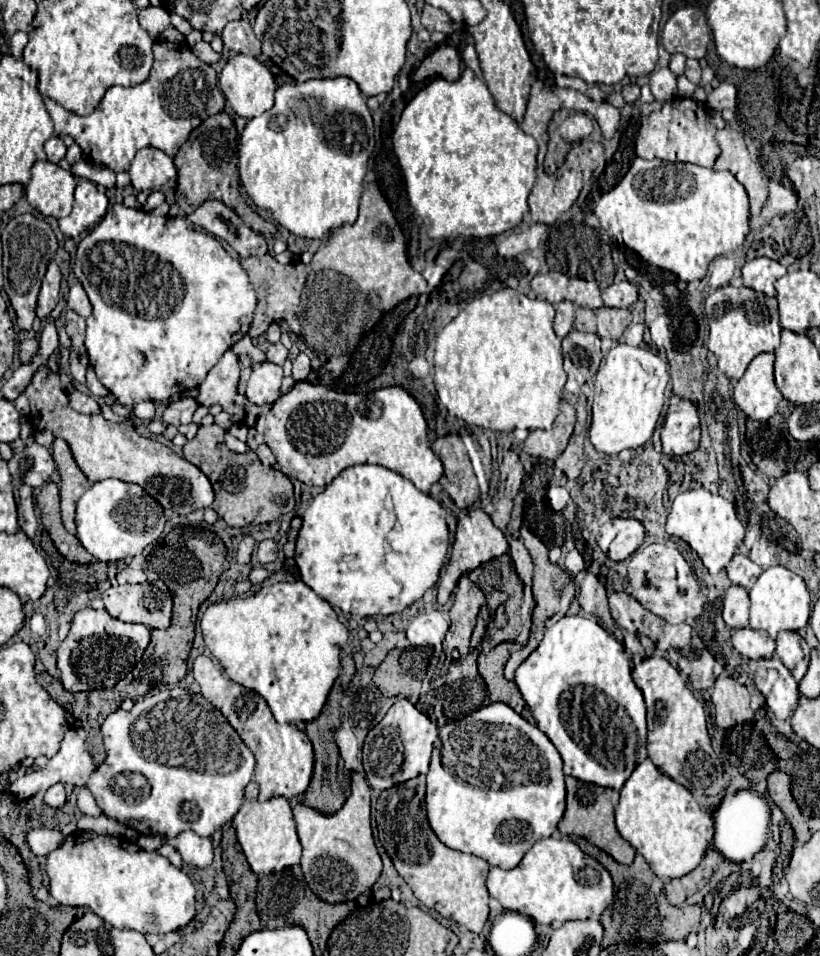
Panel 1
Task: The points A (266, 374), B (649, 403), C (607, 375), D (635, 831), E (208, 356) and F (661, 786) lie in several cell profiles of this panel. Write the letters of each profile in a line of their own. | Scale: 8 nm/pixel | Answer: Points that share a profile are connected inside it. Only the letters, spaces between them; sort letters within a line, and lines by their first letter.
A
B C
D F
E

